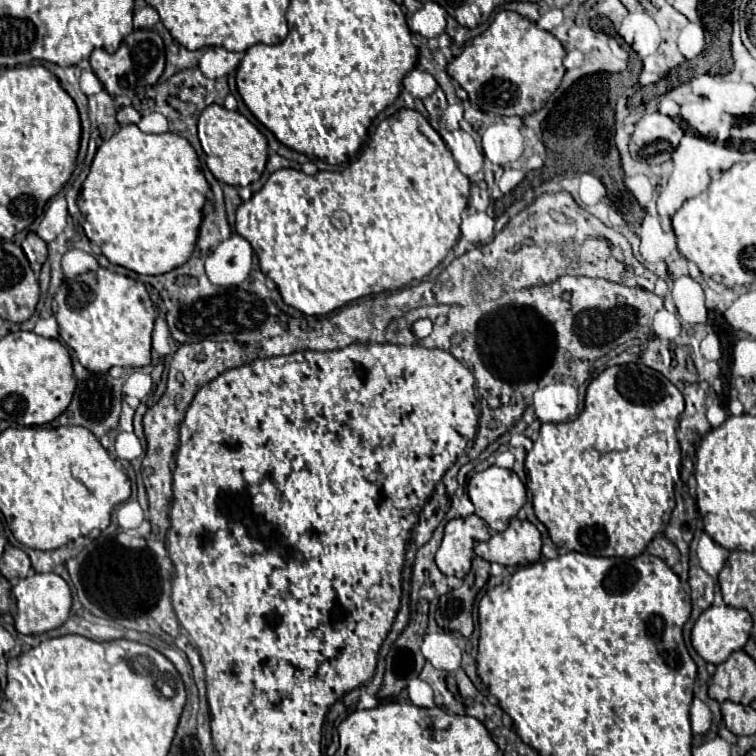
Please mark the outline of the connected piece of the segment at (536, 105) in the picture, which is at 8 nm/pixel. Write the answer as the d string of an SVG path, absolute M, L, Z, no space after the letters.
M499 11L493 23L487 27L487 31L483 31L481 35L465 43L463 51L447 65L447 73L467 91L469 101L475 107L479 107L483 113L495 113L503 117L505 115L527 117L527 115L537 113L559 87L565 75L563 57L565 57L565 49L555 35L539 29L537 23L521 17L515 11Z

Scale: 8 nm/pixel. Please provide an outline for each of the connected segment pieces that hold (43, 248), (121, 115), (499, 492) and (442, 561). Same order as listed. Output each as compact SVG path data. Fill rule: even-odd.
M34 232L28 233L21 247L36 276L39 276L42 265L47 259L47 245Z
M121 107L117 113L117 121L119 125L129 125L129 123L139 123L141 115L133 109L133 107Z
M495 465L473 475L467 485L467 493L475 505L475 515L479 515L495 531L505 531L509 521L517 515L517 511L527 501L525 499L525 485L521 483L521 479L511 469L501 469Z
M475 517L467 519L451 519L445 525L445 535L443 543L435 555L437 567L441 569L443 575L455 575L463 579L469 569L471 569L471 559L473 559L473 545L477 537L489 537L487 525L481 521L477 523ZM485 531L485 533L479 533Z

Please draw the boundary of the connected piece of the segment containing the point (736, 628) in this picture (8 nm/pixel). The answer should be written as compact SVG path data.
M721 605L721 607L709 607L707 611L701 613L701 617L697 619L693 631L691 631L691 643L695 647L695 651L713 665L723 663L733 651L739 651L745 647L749 633L751 633L753 621L751 615L745 609L735 609L729 605Z

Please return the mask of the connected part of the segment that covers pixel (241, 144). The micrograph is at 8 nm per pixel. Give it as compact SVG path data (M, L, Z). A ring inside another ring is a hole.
M209 105L199 117L199 141L205 151L205 161L211 173L227 185L247 187L257 181L267 163L267 139L265 135L241 113L229 111L223 105Z

